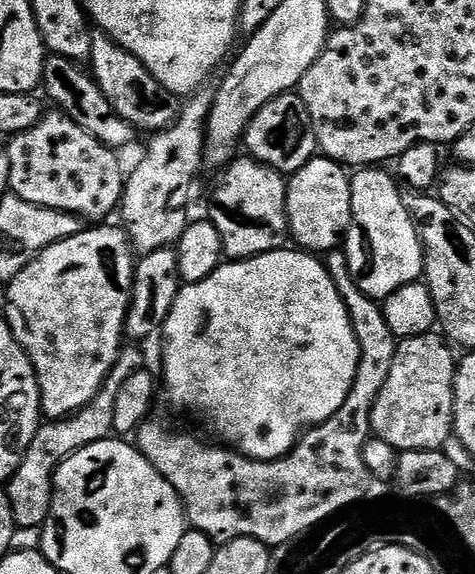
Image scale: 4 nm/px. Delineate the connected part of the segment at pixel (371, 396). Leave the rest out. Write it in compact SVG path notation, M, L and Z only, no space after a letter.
M337 248L327 255L328 275L334 280L338 292L352 317L352 327L360 345L360 363L354 384L350 388L350 396L346 396L346 404L330 416L330 420L311 427L301 437L286 456L275 458L269 462L259 462L247 458L231 448L223 445L200 446L196 438L188 434L172 434L172 430L164 422L149 420L140 425L134 435L135 445L140 453L158 468L160 475L175 488L176 494L184 504L184 512L191 529L201 530L204 535L217 544L223 544L235 538L256 538L269 548L291 543L291 538L307 532L311 526L327 520L331 514L344 512L348 503L360 494L366 464L362 460L364 444L372 434L372 413L374 400L378 400L378 392L382 392L382 384L386 384L386 376L390 376L390 364L394 364L394 352L397 339L390 332L390 324L386 324L383 305L377 299L366 296L362 288L348 273L348 256L343 249Z

